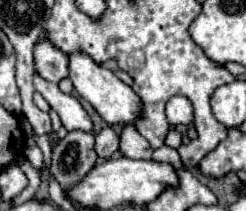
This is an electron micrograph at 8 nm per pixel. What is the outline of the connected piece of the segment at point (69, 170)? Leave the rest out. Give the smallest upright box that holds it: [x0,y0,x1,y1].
[51,131,97,185]

